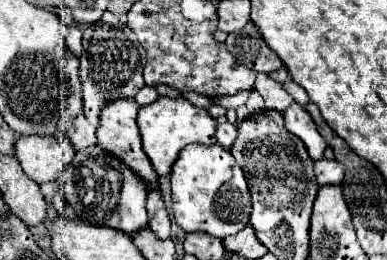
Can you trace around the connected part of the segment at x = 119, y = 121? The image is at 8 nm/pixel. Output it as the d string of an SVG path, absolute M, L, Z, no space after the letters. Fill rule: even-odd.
M117 99L115 103L109 103L105 109L103 109L103 115L101 115L101 123L97 127L97 139L99 139L99 145L111 153L113 157L121 159L135 175L139 175L139 179L143 179L147 183L147 189L149 191L157 191L159 189L159 177L149 161L149 157L145 155L143 147L141 147L141 135L139 135L139 127L135 123L135 117L137 117L137 111L139 111L139 105L135 103L135 99Z

